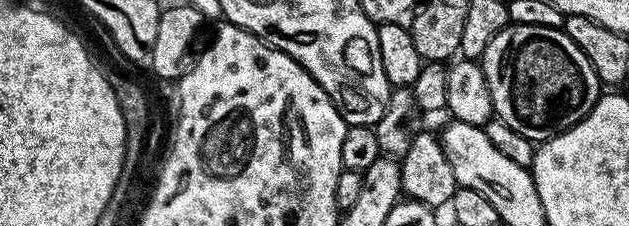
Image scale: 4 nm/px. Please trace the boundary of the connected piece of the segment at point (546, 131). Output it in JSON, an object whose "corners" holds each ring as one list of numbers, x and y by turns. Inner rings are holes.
{"corners":[[511,23,488,43,480,64,488,79,488,91,492,91,494,117,535,143,580,123,600,96,600,82,592,63,562,29]]}

